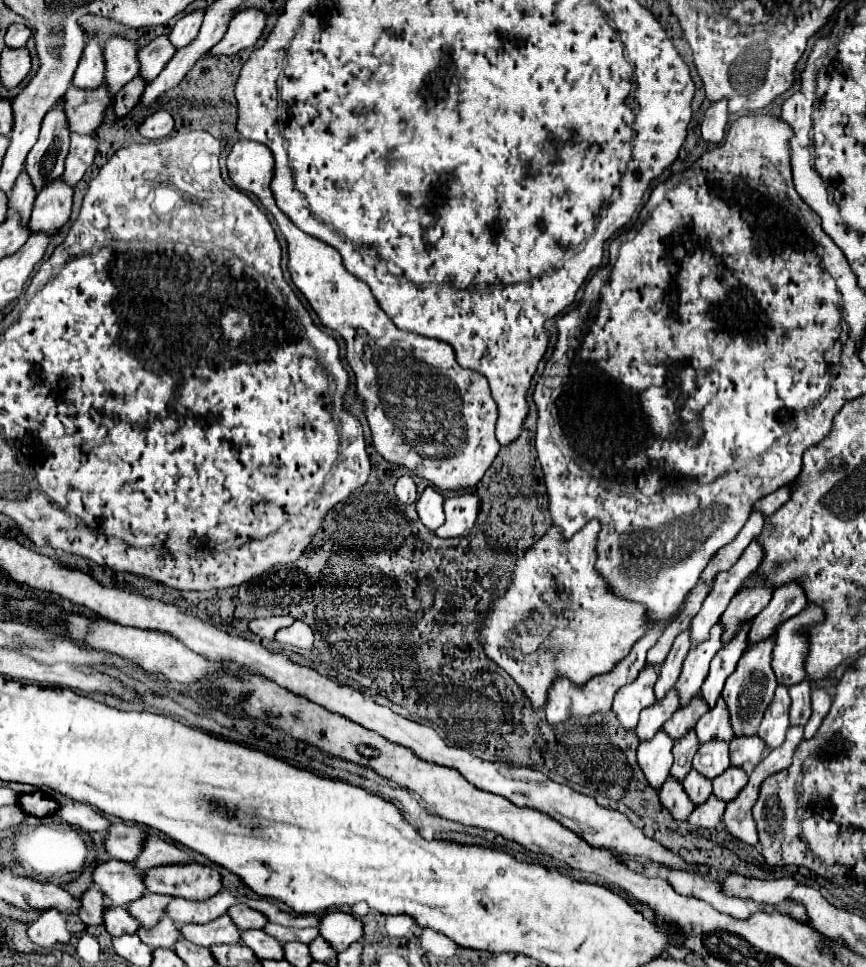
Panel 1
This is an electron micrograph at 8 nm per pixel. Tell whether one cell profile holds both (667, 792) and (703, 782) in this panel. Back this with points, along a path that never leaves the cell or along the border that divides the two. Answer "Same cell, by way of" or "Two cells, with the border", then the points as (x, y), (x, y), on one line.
Two cells, with the border (681, 781), (684, 790), (692, 799), (693, 805), (695, 805)

